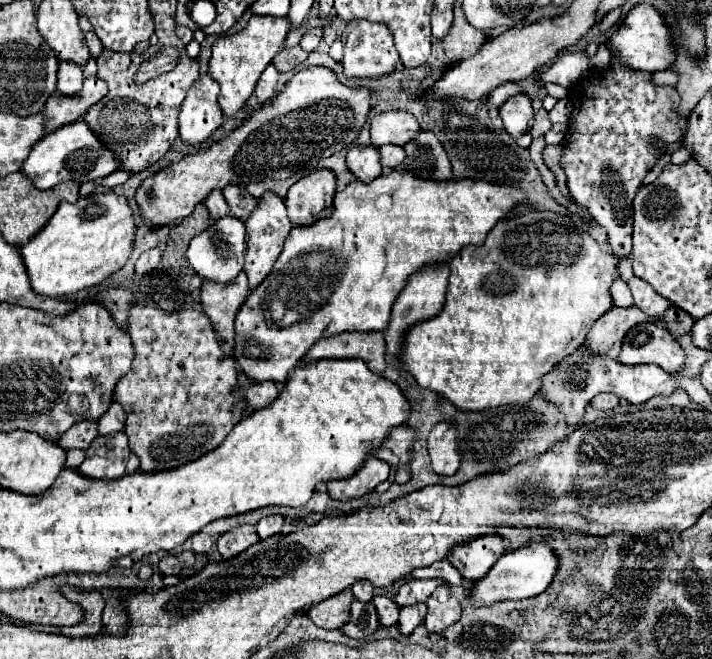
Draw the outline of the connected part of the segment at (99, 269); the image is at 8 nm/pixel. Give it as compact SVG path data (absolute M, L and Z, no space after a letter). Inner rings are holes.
M94 192L80 196L74 204L62 202L50 222L20 248L34 292L50 298L76 294L96 286L120 270L134 250L136 222L124 196Z

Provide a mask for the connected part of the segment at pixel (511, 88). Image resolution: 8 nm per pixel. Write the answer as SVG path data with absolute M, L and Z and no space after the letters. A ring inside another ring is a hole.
M502 84L502 86L498 86L492 94L490 94L490 108L492 106L500 106L506 98L510 98L510 96L514 96L514 94L518 94L518 92L524 92L524 88L520 86L520 84Z

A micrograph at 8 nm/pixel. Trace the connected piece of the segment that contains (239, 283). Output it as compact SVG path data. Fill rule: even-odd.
M244 272L236 278L236 282L230 282L230 286L214 286L212 282L202 284L202 306L226 356L234 356L234 318L246 302L246 296L248 282Z

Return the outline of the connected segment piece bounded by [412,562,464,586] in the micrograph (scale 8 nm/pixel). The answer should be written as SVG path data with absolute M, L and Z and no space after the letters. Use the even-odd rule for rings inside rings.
M434 562L434 564L428 566L428 568L414 570L412 576L414 576L414 578L440 578L440 580L452 584L452 586L462 586L462 584L464 584L462 574L460 574L450 562Z

